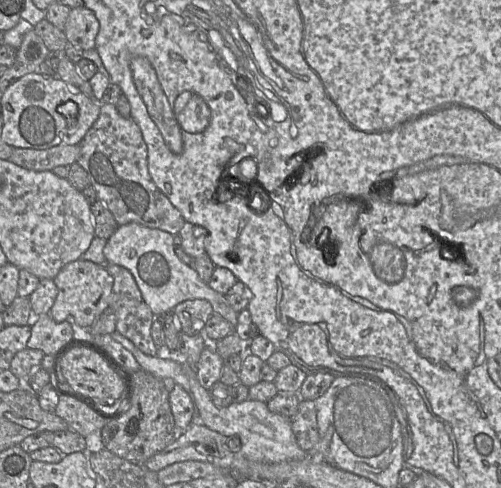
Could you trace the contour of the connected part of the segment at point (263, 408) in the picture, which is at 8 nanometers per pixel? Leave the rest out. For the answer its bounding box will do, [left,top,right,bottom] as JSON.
[182,363,308,463]

